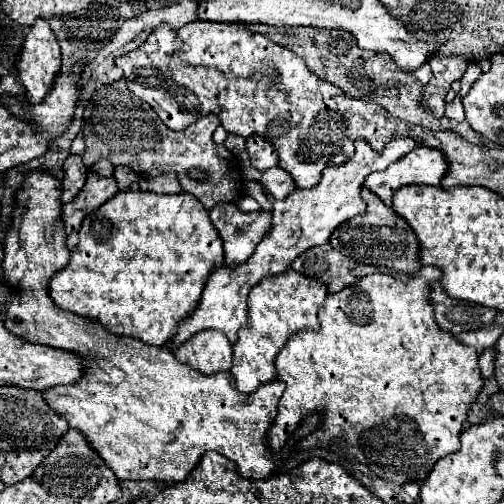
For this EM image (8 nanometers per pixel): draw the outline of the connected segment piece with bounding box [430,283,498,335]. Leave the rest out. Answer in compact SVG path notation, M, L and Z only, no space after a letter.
M440 283L430 285L430 301L434 305L436 323L452 335L458 335L462 331L480 329L492 323L498 313L496 309L488 309L482 305L478 307L474 303L464 303L460 299L450 299L446 291L440 287Z

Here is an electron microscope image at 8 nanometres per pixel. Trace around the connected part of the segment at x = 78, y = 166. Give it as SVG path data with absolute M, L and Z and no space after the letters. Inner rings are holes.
M70 155L64 163L64 191L62 191L62 203L68 203L72 201L80 189L84 187L86 183L86 173L88 173L88 167L82 163L82 157L80 155Z

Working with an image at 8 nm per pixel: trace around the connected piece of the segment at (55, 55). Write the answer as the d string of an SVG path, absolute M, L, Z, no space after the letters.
M38 19L24 39L18 61L18 73L30 103L44 101L60 73L60 63L60 45L48 23Z

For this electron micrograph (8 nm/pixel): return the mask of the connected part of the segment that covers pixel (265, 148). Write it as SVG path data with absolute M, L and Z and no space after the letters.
M252 137L246 143L248 143L246 151L248 151L252 167L256 167L256 169L270 169L272 165L276 165L276 151L266 139Z

